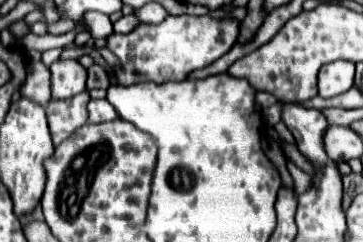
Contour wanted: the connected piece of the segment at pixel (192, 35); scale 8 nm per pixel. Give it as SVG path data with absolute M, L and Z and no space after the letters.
M168 16L164 22L160 24L138 24L132 32L128 34L110 34L108 36L108 50L112 50L120 62L122 68L116 68L116 78L120 84L134 84L134 82L166 82L166 80L184 80L188 78L190 72L200 70L210 66L212 62L216 62L220 56L224 56L238 38L240 30L240 22L236 18L212 18L212 16Z

